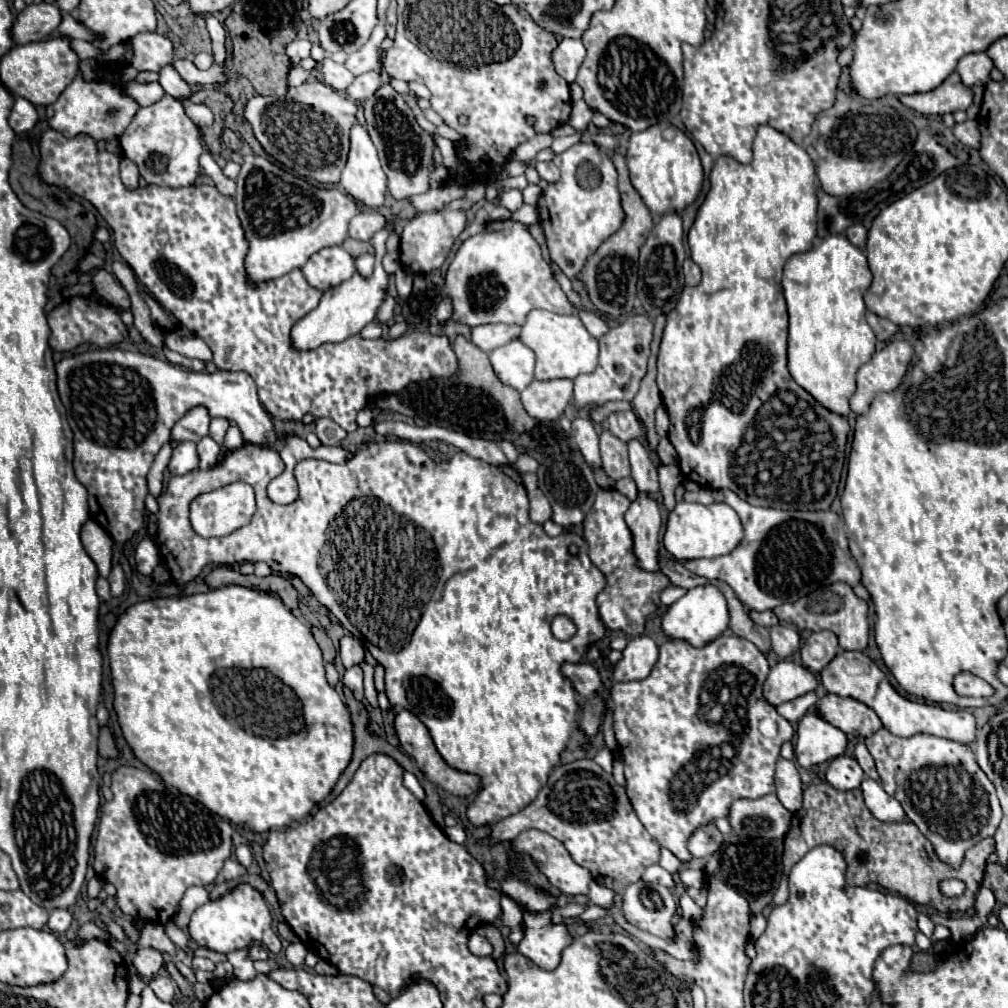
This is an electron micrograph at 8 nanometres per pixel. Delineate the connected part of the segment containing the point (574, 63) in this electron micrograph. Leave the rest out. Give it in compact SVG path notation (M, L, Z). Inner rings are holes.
M563 38L559 46L551 52L551 62L555 66L555 72L567 82L575 80L583 60L585 60L585 46L581 40L575 38Z

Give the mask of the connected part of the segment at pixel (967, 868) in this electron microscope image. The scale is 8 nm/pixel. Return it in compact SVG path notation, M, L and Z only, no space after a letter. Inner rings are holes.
M827 782L811 784L803 792L803 808L795 812L791 830L785 836L785 852L783 852L783 878L781 884L773 896L773 902L785 904L787 902L787 876L789 870L799 862L811 848L819 844L831 844L837 850L845 854L847 860L847 882L851 886L865 886L869 882L877 882L879 886L897 892L905 896L911 902L927 904L937 908L941 914L953 914L953 912L967 912L975 904L975 894L983 882L985 866L989 854L995 850L995 840L985 838L977 842L965 856L965 862L959 870L949 868L939 858L929 858L925 846L927 838L917 830L913 822L879 822L873 818L873 814L863 804L861 790L849 790L849 792L837 792ZM943 878L961 878L967 884L967 890L961 898L949 900L939 892L939 880Z

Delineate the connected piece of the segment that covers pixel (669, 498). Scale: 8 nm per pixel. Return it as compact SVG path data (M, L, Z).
M671 464L671 466L661 466L659 468L659 484L661 484L661 496L663 496L663 504L667 506L667 510L671 510L675 506L675 486L683 480L681 470Z

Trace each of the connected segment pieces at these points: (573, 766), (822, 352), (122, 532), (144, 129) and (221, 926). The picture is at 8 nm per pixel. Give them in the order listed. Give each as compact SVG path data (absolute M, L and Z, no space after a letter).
M589 758L557 766L549 774L549 782L539 790L535 802L493 828L491 842L513 840L519 832L531 828L561 840L573 860L587 868L597 884L603 884L617 894L631 882L641 880L645 868L659 860L659 844L637 818L625 788L615 784L613 776Z
M829 234L807 252L795 254L787 260L783 270L783 294L789 308L789 372L793 380L803 386L825 408L849 416L849 398L855 392L855 374L859 366L871 360L875 352L875 334L865 320L863 294L871 286L871 270L867 256L845 234Z
M97 348L97 350L89 350L89 352L83 352L83 354L75 354L75 356L67 356L63 358L59 364L57 364L57 388L59 388L59 396L61 396L61 402L67 410L67 420L69 420L69 426L75 434L75 460L73 460L73 468L75 468L75 476L77 480L87 488L89 492L89 510L91 510L91 518L97 520L97 524L101 528L107 530L107 534L115 540L115 542L127 542L143 524L145 524L145 514L147 514L147 508L145 508L145 498L147 498L147 472L155 460L155 454L161 450L161 446L171 438L171 428L173 424L193 406L207 406L209 408L209 414L211 416L223 416L227 418L229 422L235 422L243 434L243 440L249 442L249 444L257 444L257 446L273 446L277 442L277 430L275 430L275 424L273 424L273 418L271 414L263 408L263 404L259 402L257 398L257 386L253 382L253 378L245 372L213 372L213 374L201 374L201 372L193 372L193 370L181 370L179 366L173 366L169 362L163 362L159 358L153 358L153 356L147 356L147 354L141 354L141 352L129 352L129 350L121 350L121 348Z
M169 94L153 106L141 108L127 130L121 134L119 142L123 146L123 156L139 166L139 172L147 180L147 184L171 188L191 186L201 172L199 156L205 152L205 148L199 126L187 118L181 100L175 100Z
M239 884L225 896L199 906L191 916L189 934L197 944L215 952L223 952L223 954L247 948L251 942L263 944L273 954L279 954L283 950L281 938L271 928L269 908L263 896L259 894L259 890L253 888L251 884Z

